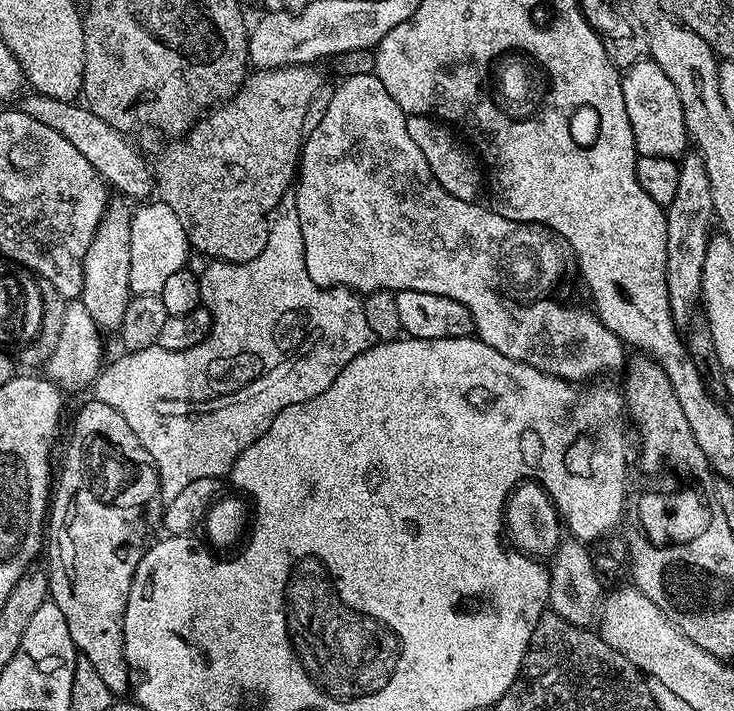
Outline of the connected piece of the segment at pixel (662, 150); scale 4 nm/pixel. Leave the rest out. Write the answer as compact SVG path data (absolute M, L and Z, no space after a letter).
M651 58L639 60L621 75L622 98L626 102L626 118L630 118L630 126L634 130L636 150L642 156L684 156L690 144L688 127L684 121L682 102L678 98L678 90L674 90L674 82L666 78L666 74Z

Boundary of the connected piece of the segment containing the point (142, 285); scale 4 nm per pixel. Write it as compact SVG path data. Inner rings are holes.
M144 202L132 213L130 226L130 286L133 296L159 293L170 274L182 270L189 263L188 235L178 222L178 214L163 202Z

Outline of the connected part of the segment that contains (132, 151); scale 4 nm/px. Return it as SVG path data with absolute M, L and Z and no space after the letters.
M35 90L29 91L29 93L29 96L21 95L19 97L21 100L18 104L18 111L42 122L42 126L50 126L50 130L58 130L58 134L62 134L62 138L66 138L66 142L75 146L82 154L82 158L86 158L86 162L90 162L90 166L94 166L97 174L103 176L115 191L117 188L121 192L117 192L121 197L127 198L129 201L144 202L151 197L148 195L153 195L153 165L144 161L143 154L128 141L131 139L125 133L102 122L102 118L98 118L98 114L94 114L92 109L83 103L50 98Z

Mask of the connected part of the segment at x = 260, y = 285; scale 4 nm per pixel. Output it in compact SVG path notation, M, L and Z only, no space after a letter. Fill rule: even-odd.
M289 194L280 200L280 207L268 230L268 241L262 254L258 254L258 258L241 264L232 264L229 260L212 260L209 265L205 272L199 273L200 302L212 316L212 329L205 340L190 350L166 350L153 346L137 352L128 352L123 354L124 356L118 357L112 365L109 363L94 381L95 399L106 402L106 406L114 406L114 410L118 410L118 414L122 414L122 418L126 418L130 430L134 430L134 434L138 434L138 442L142 442L142 446L146 446L160 475L160 499L164 502L175 498L182 490L182 486L190 486L190 482L195 482L198 478L220 478L223 477L223 472L224 475L231 473L232 463L236 461L238 454L242 454L242 450L246 450L246 446L250 446L255 440L262 438L262 434L266 434L266 430L270 430L270 422L274 422L274 418L278 418L278 414L282 410L286 410L286 406L294 406L294 402L306 402L310 398L322 394L322 390L326 390L330 386L330 382L334 382L334 378L338 378L338 374L342 374L342 370L351 360L358 358L358 354L367 350L367 346L360 342L354 342L354 346L338 342L334 348L308 348L308 328L300 326L300 304L298 304L298 280L304 278L308 271L304 265L302 226L298 220L295 195ZM171 428L172 440L164 440Z

